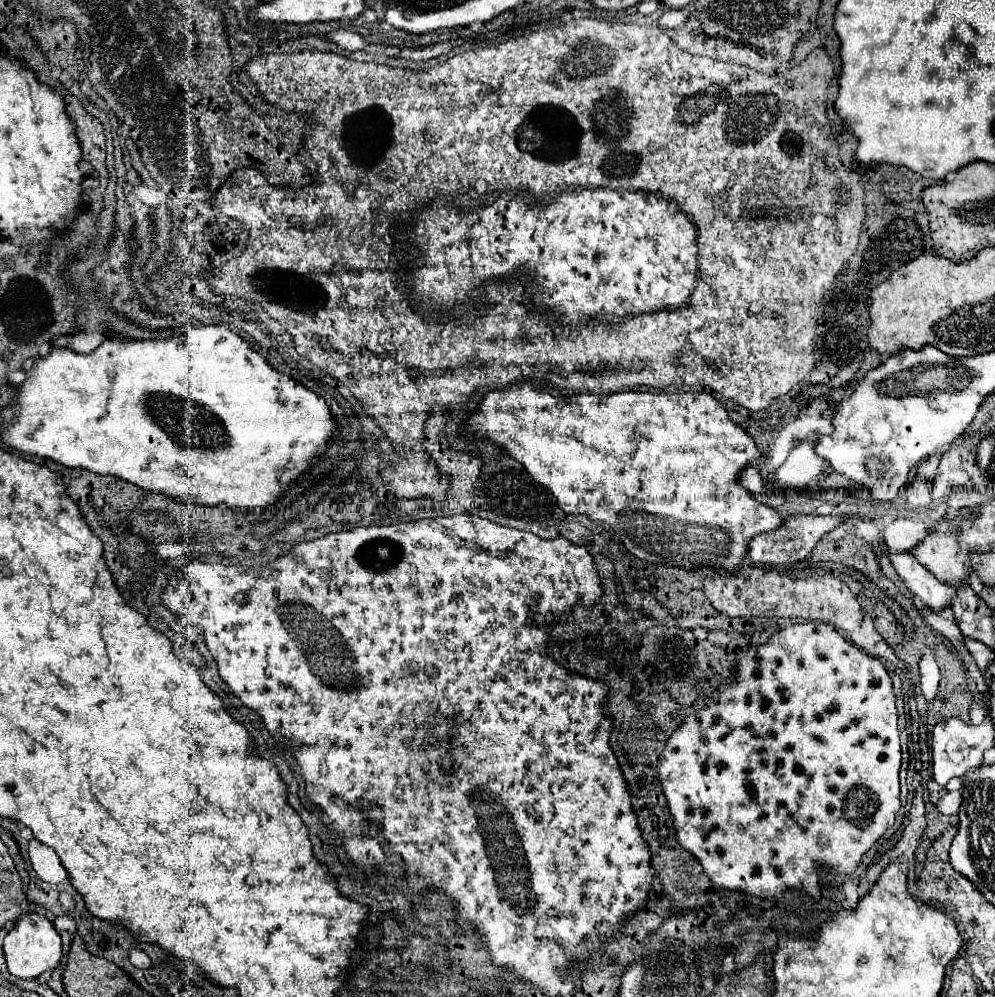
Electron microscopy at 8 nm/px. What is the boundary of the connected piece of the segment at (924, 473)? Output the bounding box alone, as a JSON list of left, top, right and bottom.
[916,453,940,479]

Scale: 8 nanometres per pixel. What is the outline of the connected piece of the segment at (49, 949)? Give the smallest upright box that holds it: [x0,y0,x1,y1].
[4,913,62,979]

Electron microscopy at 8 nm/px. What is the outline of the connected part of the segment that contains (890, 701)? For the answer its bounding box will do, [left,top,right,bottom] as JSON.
[658,621,900,899]

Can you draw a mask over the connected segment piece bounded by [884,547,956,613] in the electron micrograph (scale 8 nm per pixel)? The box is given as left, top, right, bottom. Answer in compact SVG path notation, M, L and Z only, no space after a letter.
M884 547L884 551L888 553L892 565L896 567L896 573L902 577L908 591L920 597L924 607L928 607L932 613L940 613L952 605L952 599L956 595L954 587L934 579L934 575L930 575L922 565L918 565L916 559L906 551L890 553L888 547Z

